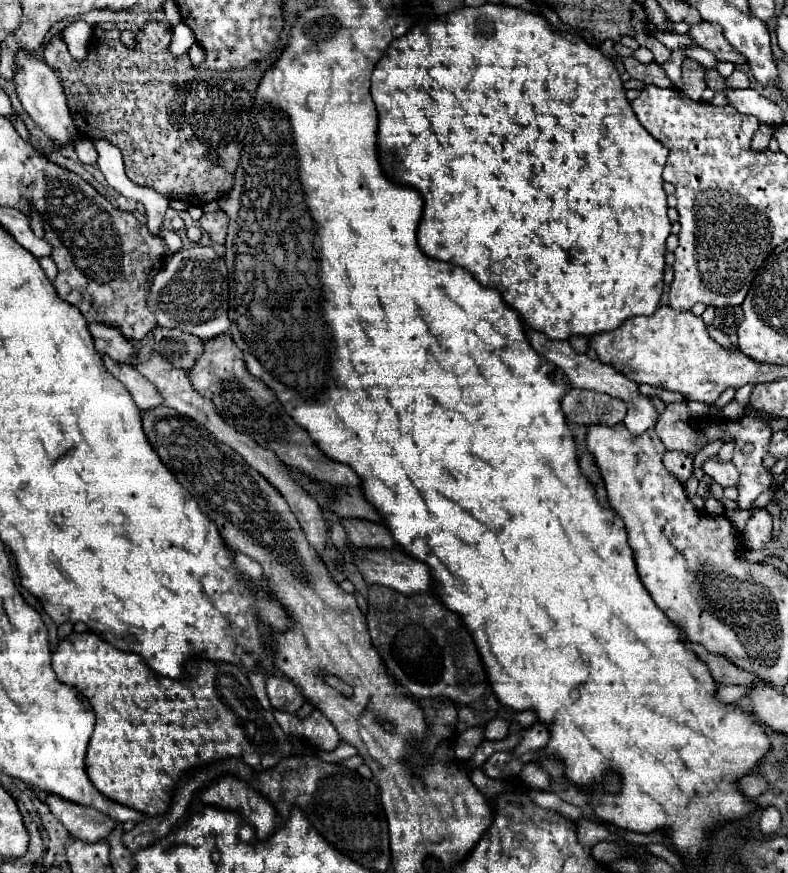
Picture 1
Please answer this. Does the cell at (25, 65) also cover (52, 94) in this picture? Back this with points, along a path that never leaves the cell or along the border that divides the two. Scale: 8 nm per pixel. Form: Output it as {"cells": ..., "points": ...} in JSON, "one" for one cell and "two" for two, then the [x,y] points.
{"cells":"one","points":[[47,72]]}

